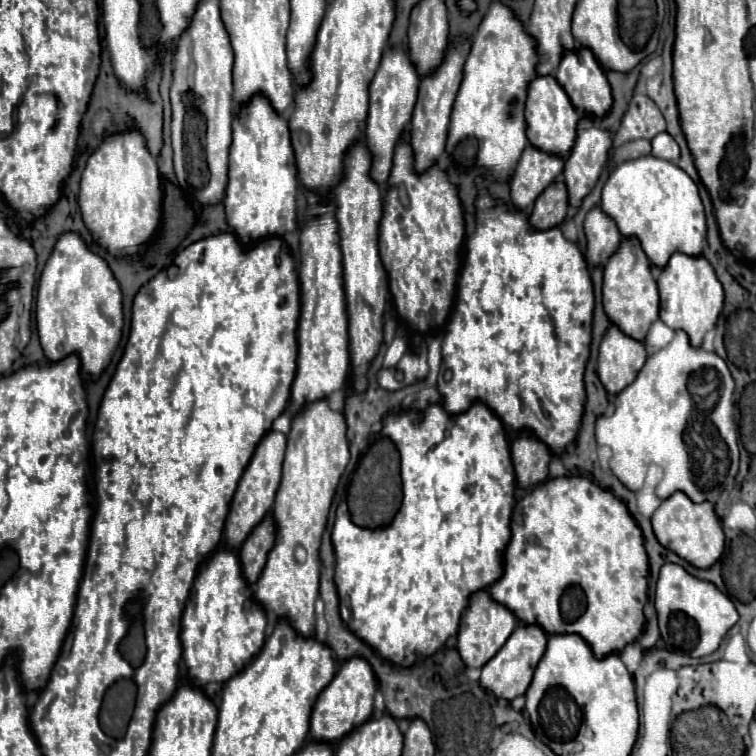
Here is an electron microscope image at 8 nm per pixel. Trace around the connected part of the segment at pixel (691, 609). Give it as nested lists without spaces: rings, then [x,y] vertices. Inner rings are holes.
[[[677,563],[663,565],[659,573],[659,581],[655,589],[655,611],[659,619],[661,645],[691,657],[711,655],[721,645],[727,631],[739,619],[739,613],[731,597],[719,591],[713,583],[693,577]]]

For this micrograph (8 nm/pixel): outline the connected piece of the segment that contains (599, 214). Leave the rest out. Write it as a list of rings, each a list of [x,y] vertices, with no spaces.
[[[597,205],[585,217],[587,251],[585,257],[591,265],[603,265],[609,255],[619,247],[621,233],[615,221]]]

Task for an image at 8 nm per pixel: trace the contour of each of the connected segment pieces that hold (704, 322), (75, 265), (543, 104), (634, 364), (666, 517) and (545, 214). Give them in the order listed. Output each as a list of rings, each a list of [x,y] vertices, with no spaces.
[[[675,251],[667,265],[659,271],[657,285],[661,295],[661,321],[665,321],[671,329],[683,329],[691,337],[691,345],[699,347],[703,335],[715,327],[723,307],[723,287],[711,263],[703,255],[691,257]]]
[[[75,231],[59,235],[53,253],[43,267],[37,287],[35,319],[41,347],[49,361],[59,361],[77,353],[83,373],[95,379],[109,365],[123,327],[121,289],[109,263],[99,253],[91,251]]]
[[[537,75],[527,89],[527,105],[525,105],[525,119],[527,119],[527,139],[533,147],[555,153],[555,155],[569,155],[575,135],[577,135],[577,121],[579,113],[571,105],[567,93],[557,83],[553,75]]]
[[[609,325],[599,345],[597,359],[597,373],[607,393],[615,395],[623,391],[637,377],[645,361],[645,343],[625,335],[617,325]]]
[[[675,491],[659,505],[651,517],[651,523],[659,543],[695,567],[711,567],[723,555],[725,535],[721,529],[721,519],[715,515],[715,507],[709,501],[693,503],[683,491]]]
[[[553,181],[537,199],[531,213],[533,229],[551,229],[563,223],[569,211],[569,193],[563,181]]]

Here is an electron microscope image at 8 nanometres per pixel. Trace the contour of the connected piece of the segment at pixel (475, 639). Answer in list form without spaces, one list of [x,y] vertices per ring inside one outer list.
[[[485,589],[471,595],[471,601],[463,613],[463,629],[457,635],[457,649],[467,667],[483,667],[507,641],[517,627],[517,617],[501,603],[497,603]]]

